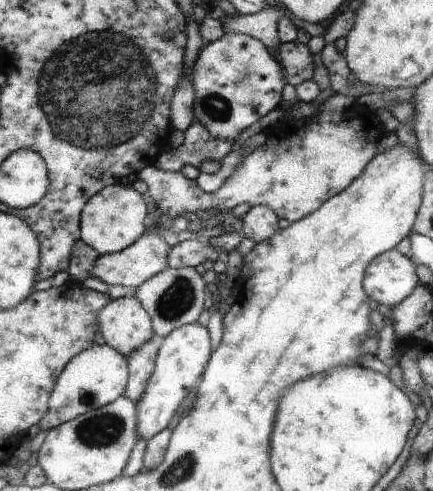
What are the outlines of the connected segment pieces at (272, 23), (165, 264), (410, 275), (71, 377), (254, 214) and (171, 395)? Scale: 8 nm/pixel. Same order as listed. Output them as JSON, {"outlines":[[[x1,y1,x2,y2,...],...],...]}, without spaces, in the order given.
{"outlines":[[[264,5,259,12,252,15,230,17,223,14,223,17,217,20,221,22,221,28,225,34,249,35,262,42,273,60,278,62,277,56,275,56,275,50,280,43,276,35,278,15,279,9,277,7]],[[149,232,149,234,143,235,139,242,136,242,128,249,113,254,99,255,89,271,89,278,97,278,101,282,115,286,135,286,139,288,147,280,151,280,157,274,161,274,161,272,171,268,169,260,167,260,169,250,171,250,171,246,167,244,167,240,161,234,151,234]],[[396,249,378,254,369,262,363,276,363,290,368,298,391,308,399,304,417,284,416,265]],[[94,345,81,352,65,368,53,392,48,414,36,430,42,429,49,432,80,415,115,402,118,398,125,396,129,377,128,359,112,346]],[[255,205,241,217,241,232,245,238,252,239,254,244,269,240,277,232,278,218,267,205]],[[186,324,183,328,171,332,167,338,161,340,161,350,157,357,155,373,149,378,149,384,141,400,136,403,137,410,137,441,151,440,162,430,165,430,181,404,185,402,185,396,191,388,195,388,197,378,204,374,205,364,211,354,211,342,209,334,203,326]]]}

